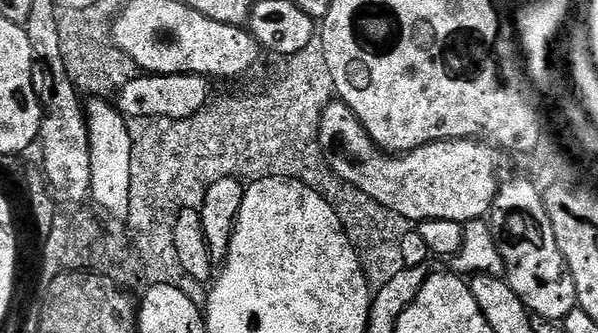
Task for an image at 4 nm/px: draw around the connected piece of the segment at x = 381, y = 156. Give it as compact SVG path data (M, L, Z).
M341 100L328 105L323 113L319 124L319 146L324 161L340 181L357 187L357 191L365 191L369 199L381 203L381 207L389 211L397 211L397 215L412 223L437 219L449 219L460 223L478 221L490 214L491 205L499 193L501 176L499 177L498 155L500 154L490 144L479 139L456 139L435 141L431 145L422 145L421 148L402 155L384 153L373 143L373 139L357 119L357 115L353 115L351 108Z

